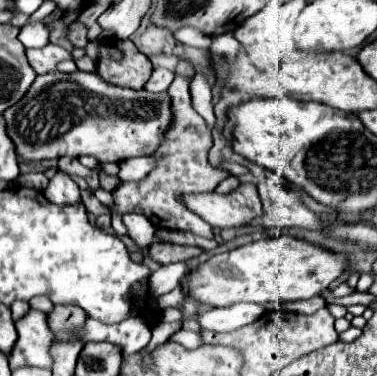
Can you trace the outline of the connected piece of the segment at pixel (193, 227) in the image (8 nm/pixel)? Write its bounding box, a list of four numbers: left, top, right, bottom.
[114,75,228,237]

